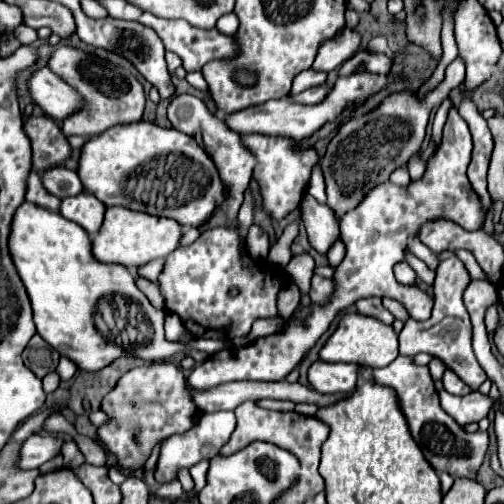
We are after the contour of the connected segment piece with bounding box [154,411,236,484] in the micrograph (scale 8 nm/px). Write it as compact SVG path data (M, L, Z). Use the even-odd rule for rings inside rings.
M219 411L215 413L205 413L199 419L198 424L184 434L174 434L168 440L162 442L160 448L160 456L158 456L158 464L156 464L156 472L154 478L158 484L168 484L172 480L178 478L178 470L182 468L192 468L196 462L204 460L204 458L214 458L218 454L218 450L228 442L232 430L236 427L236 418L233 411Z

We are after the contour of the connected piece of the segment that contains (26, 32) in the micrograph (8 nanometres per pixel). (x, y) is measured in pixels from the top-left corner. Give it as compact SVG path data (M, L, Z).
M22 24L22 28L16 28L16 30L14 30L14 36L16 36L22 44L34 44L34 42L38 40L38 32L36 32L34 28L30 28L30 26L24 26L24 24Z

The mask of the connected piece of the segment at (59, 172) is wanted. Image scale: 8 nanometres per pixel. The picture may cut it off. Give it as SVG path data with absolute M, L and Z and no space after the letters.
M64 166L52 168L46 176L42 176L42 182L44 182L44 188L50 194L58 196L60 200L68 198L68 196L78 196L84 192L80 176L74 170L68 170Z

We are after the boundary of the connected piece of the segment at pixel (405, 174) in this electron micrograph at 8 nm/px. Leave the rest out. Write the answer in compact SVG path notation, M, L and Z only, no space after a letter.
M407 165L395 170L390 176L390 181L395 184L402 184L402 187L407 187L411 181Z

